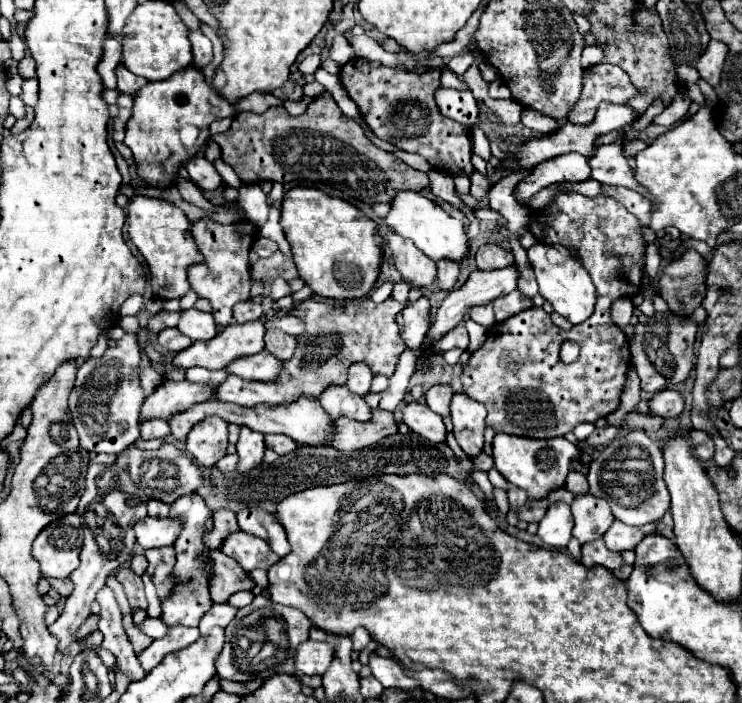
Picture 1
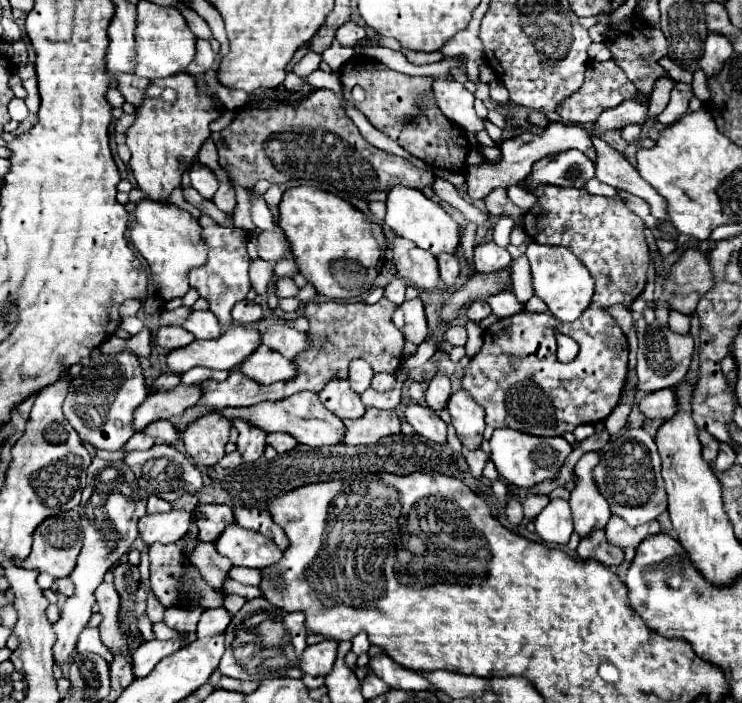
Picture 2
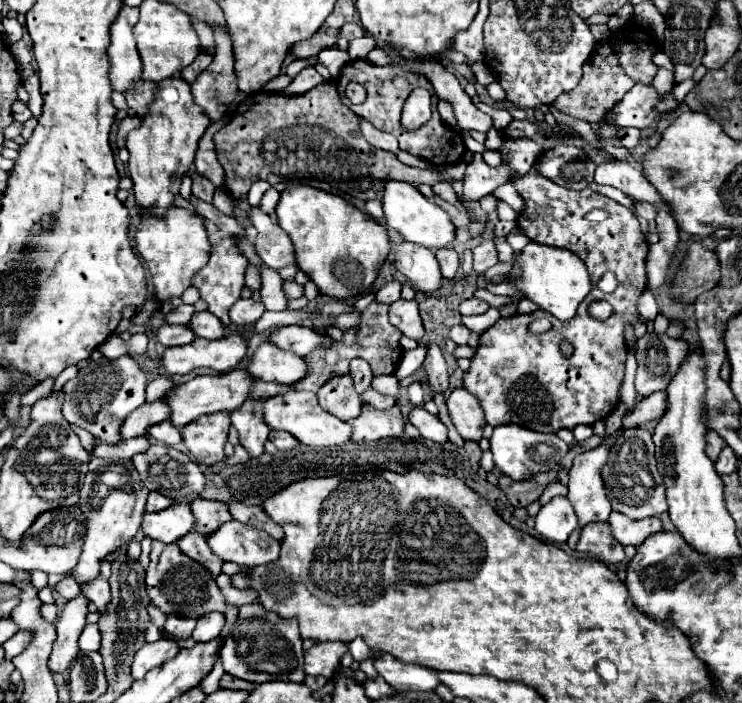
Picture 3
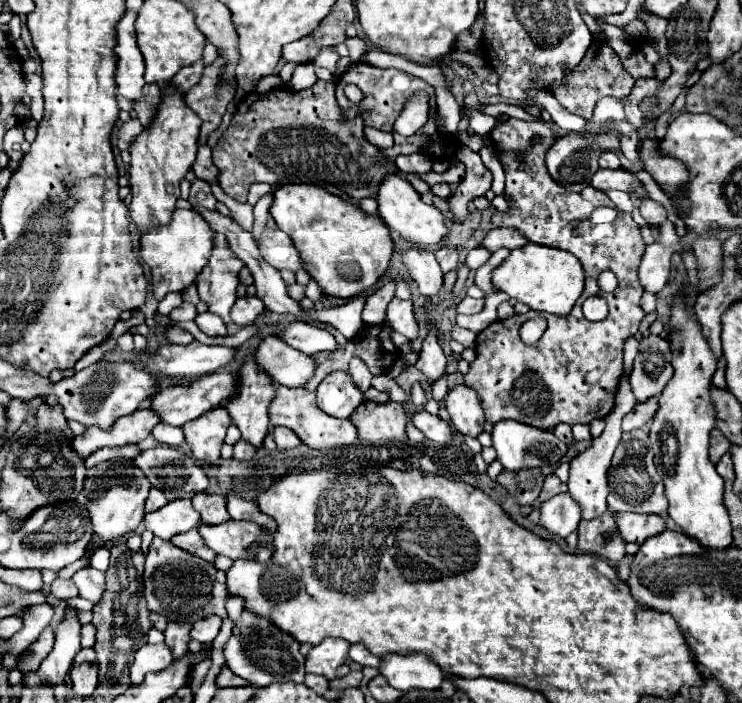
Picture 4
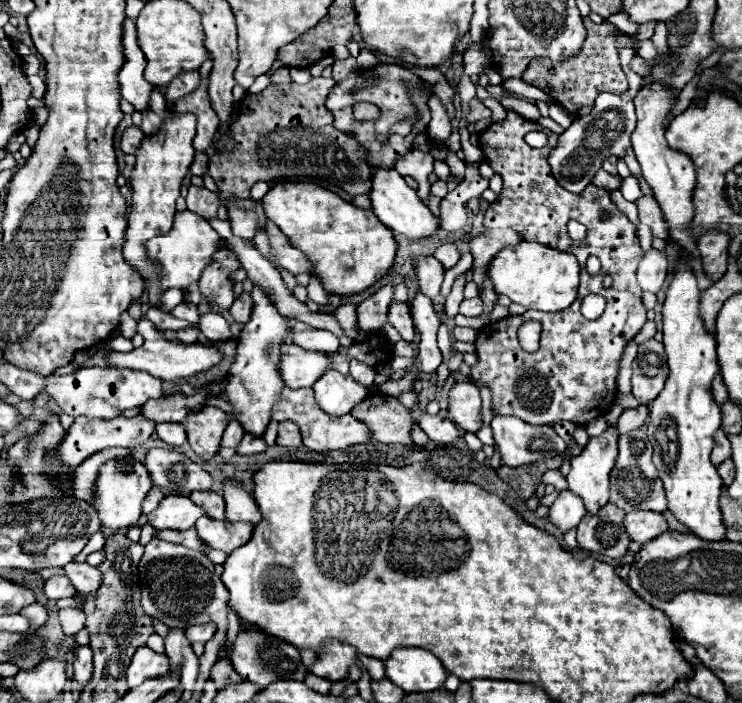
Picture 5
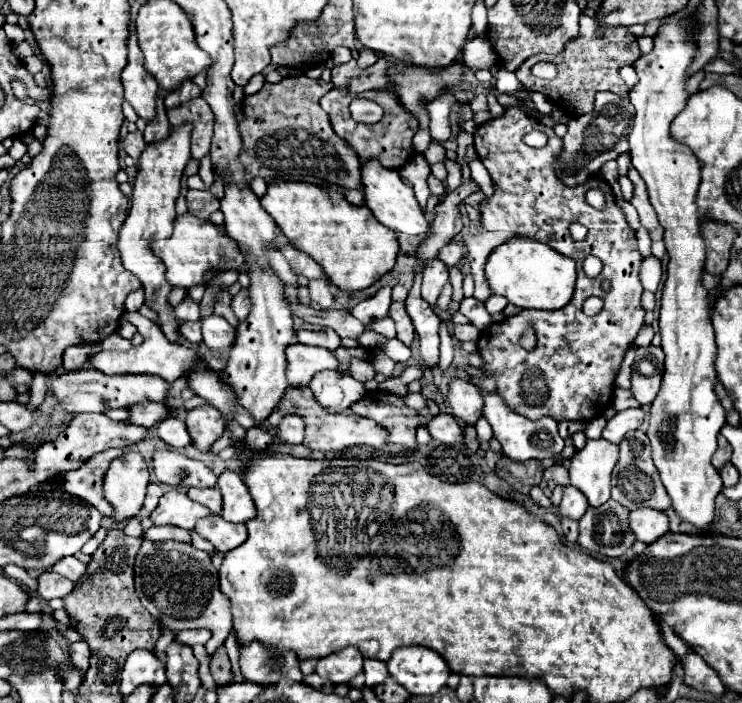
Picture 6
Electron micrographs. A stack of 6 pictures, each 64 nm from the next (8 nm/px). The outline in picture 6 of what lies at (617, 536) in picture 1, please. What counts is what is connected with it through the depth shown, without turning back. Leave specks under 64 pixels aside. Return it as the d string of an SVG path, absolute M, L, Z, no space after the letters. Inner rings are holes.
M638 508L630 512L630 528L638 540L650 544L668 532L668 516L656 508Z

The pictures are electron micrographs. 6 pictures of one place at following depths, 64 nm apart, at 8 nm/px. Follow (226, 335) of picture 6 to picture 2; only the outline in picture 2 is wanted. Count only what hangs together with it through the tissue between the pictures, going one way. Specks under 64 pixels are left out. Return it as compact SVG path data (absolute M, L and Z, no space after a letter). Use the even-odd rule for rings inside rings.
M210 310L192 312L182 326L184 326L184 330L192 332L196 338L210 338L212 340L212 338L220 338L222 336L220 322L216 320L216 316Z

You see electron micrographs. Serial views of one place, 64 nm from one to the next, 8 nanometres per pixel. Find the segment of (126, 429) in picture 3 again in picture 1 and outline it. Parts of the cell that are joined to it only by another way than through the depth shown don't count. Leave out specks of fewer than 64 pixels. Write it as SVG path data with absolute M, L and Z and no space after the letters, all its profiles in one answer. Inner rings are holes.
M164 380L154 394L150 394L144 400L144 406L140 410L140 420L152 420L152 418L172 418L176 412L186 412L192 404L206 402L214 394L214 388L208 384L194 384L188 380L182 382L170 382Z

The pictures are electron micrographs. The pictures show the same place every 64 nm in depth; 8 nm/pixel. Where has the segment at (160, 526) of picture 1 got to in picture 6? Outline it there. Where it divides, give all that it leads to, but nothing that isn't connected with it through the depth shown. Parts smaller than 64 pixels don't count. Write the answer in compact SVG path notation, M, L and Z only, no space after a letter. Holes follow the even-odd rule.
M180 490L166 492L150 514L154 524L174 524L186 530L192 530L194 522L204 516L210 516L210 510L202 504L196 504Z

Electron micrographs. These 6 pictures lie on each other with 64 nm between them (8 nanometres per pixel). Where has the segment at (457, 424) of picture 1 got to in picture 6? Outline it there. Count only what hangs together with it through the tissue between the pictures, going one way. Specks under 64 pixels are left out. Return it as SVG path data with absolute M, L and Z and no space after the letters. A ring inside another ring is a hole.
M454 378L448 384L448 408L450 414L458 416L466 424L476 424L476 420L482 416L482 396L480 390L468 380Z

